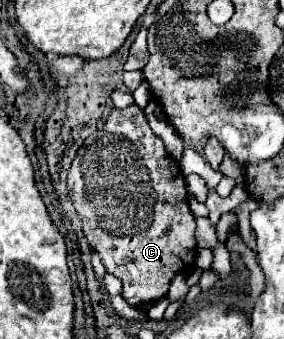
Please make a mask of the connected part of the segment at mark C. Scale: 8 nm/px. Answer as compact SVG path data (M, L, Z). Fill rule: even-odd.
M138 104L122 110L114 108L104 128L84 140L68 172L68 194L82 218L88 244L100 254L106 272L122 280L122 298L130 306L140 308L158 302L166 296L170 280L178 272L192 270L196 260L196 222L188 206L186 180L180 164L166 152L162 138L152 132Z

